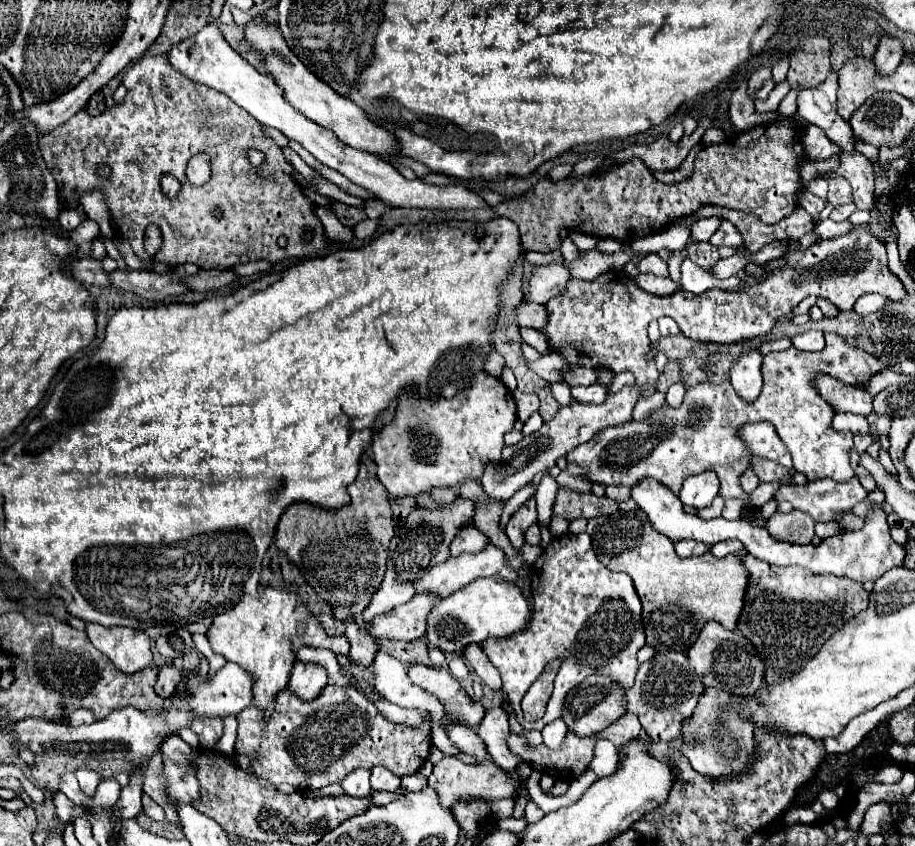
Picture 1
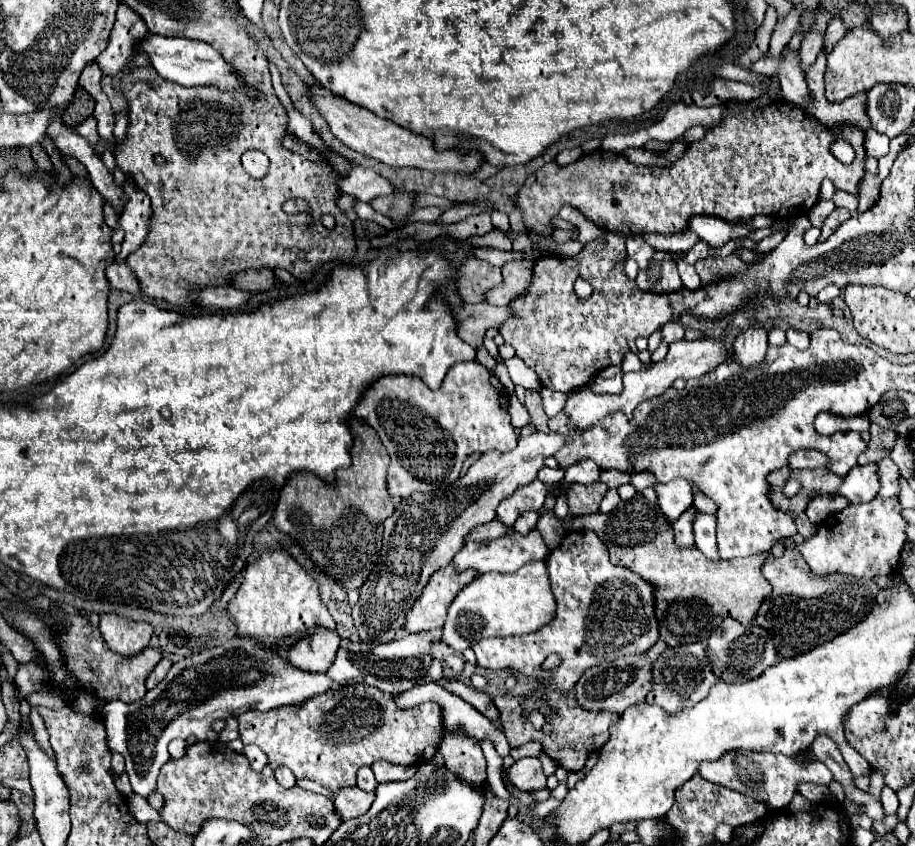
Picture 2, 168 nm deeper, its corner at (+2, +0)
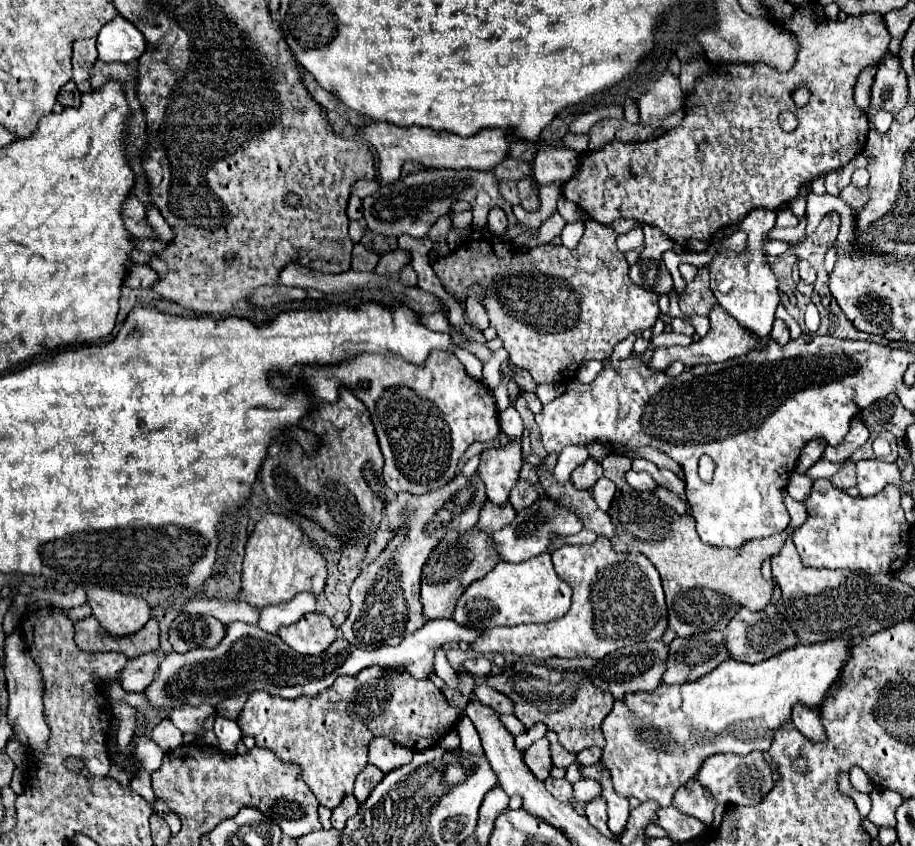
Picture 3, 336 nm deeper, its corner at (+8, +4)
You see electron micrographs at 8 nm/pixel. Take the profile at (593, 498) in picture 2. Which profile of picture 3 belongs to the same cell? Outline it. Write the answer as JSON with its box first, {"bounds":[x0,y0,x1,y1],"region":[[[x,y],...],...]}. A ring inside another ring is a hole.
{"bounds":[572,458,602,490],"region":[[[588,458],[584,464],[580,464],[578,468],[574,468],[572,472],[572,482],[576,488],[580,490],[588,490],[592,488],[592,484],[596,484],[596,480],[600,480],[602,474],[602,464],[594,458]]]}

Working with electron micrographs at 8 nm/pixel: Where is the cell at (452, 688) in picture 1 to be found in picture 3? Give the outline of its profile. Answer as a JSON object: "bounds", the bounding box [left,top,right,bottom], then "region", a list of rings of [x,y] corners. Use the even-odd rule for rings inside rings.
{"bounds":[474,684,514,714],"region":[[[486,684],[478,686],[478,688],[474,690],[474,694],[476,694],[476,698],[478,698],[482,704],[490,706],[492,710],[496,710],[496,712],[500,712],[500,714],[512,714],[512,712],[514,712],[512,700],[510,700],[506,694],[498,692],[498,690],[492,690],[492,688],[486,686]]]}

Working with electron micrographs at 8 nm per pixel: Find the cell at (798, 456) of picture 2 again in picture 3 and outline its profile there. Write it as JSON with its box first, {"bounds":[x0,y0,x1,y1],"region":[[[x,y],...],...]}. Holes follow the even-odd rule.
{"bounds":[824,418,868,462],"region":[[[854,418],[852,424],[850,424],[850,432],[846,434],[846,438],[838,444],[838,446],[826,446],[824,450],[824,458],[830,460],[830,462],[836,462],[836,460],[846,460],[850,458],[860,446],[866,444],[868,440],[868,428],[864,426],[864,422],[860,418]]]}

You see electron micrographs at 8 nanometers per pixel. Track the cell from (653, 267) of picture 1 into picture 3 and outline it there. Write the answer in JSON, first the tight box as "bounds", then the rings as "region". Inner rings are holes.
{"bounds":[616,228,644,252],"region":[[[632,228],[630,232],[618,234],[616,238],[616,246],[620,252],[626,252],[630,248],[638,248],[644,244],[644,234],[642,234],[642,228]]]}

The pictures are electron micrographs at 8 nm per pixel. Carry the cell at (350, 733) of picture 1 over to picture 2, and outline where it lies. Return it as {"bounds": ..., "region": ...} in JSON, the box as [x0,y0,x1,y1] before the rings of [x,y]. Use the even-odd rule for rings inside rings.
{"bounds":[238,684,442,790],"region":[[[358,684],[346,686],[340,692],[330,690],[322,692],[302,704],[290,704],[282,708],[274,708],[270,712],[244,712],[238,716],[240,740],[244,744],[256,744],[266,756],[270,766],[290,768],[296,780],[308,778],[322,784],[328,790],[336,790],[342,786],[356,784],[356,772],[362,766],[370,766],[376,760],[390,760],[392,764],[402,766],[418,766],[422,762],[430,762],[442,742],[442,716],[438,704],[418,704],[418,708],[410,708],[406,712],[394,708],[392,696],[374,686]]]}

